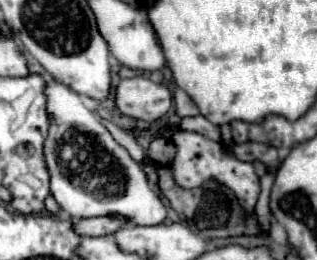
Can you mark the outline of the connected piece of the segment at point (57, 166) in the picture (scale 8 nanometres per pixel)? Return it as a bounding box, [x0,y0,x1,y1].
[45,78,167,226]

